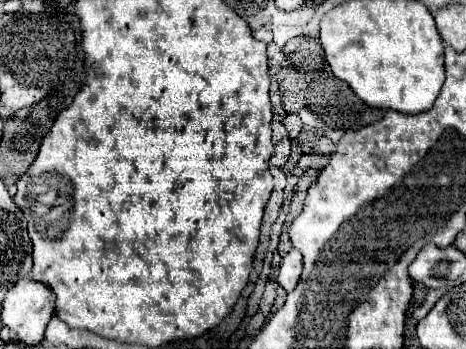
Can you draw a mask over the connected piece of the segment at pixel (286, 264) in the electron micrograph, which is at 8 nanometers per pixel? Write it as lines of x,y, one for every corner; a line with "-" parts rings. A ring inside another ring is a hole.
291,249
281,261
279,285
285,291
293,291
297,281
299,281
299,277
301,277
301,269
303,269
303,255
297,249

